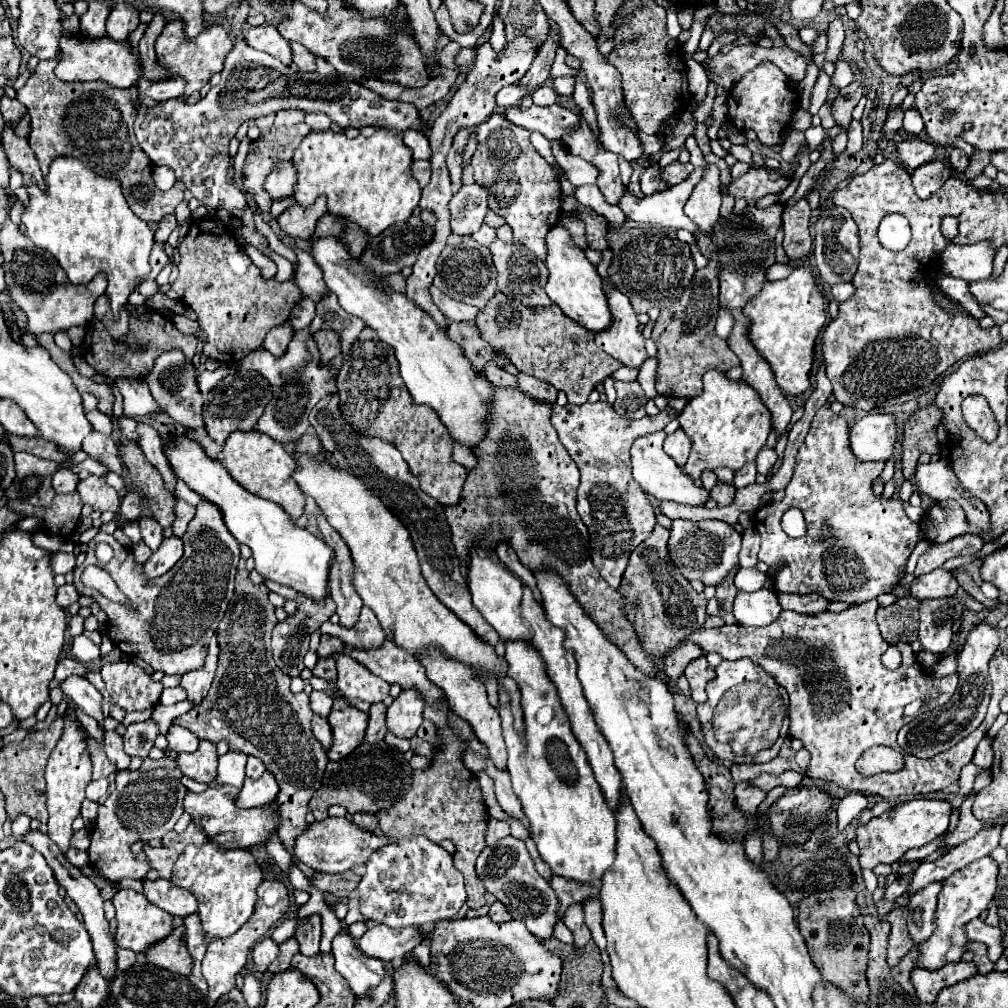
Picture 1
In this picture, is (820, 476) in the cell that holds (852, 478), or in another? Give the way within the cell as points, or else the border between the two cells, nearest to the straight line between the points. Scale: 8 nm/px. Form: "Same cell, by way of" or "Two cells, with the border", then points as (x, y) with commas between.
Same cell, by way of (836, 477)

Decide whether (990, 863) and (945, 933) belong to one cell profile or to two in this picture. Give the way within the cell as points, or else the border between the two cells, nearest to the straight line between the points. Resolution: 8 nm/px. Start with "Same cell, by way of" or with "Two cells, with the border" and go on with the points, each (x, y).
Same cell, by way of (990, 867), (956, 894)

